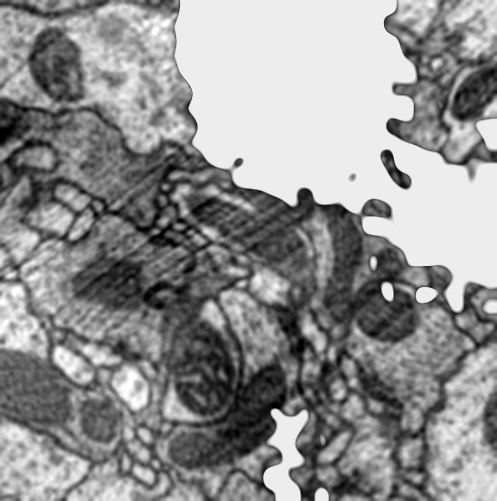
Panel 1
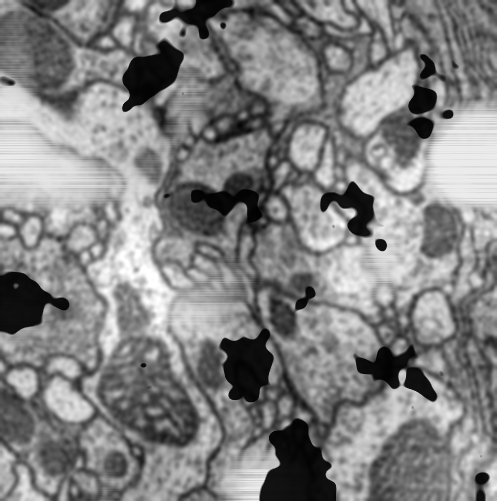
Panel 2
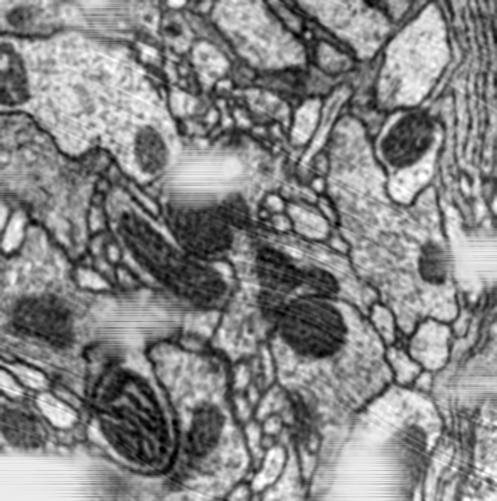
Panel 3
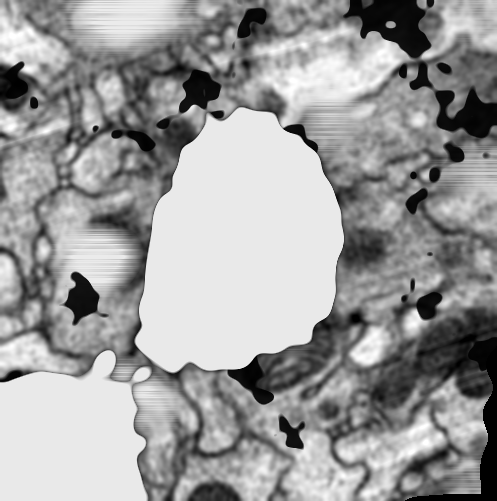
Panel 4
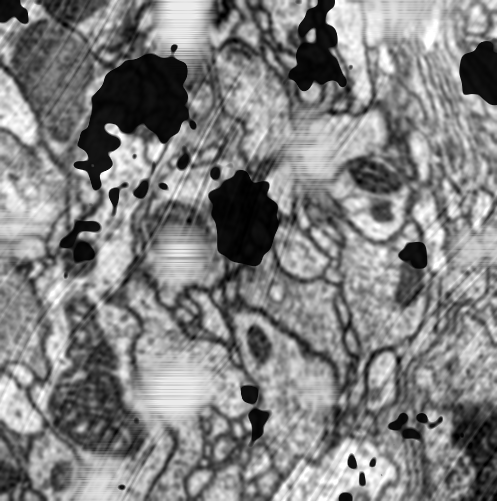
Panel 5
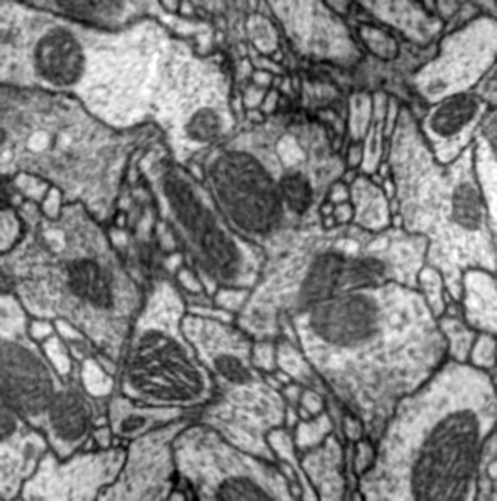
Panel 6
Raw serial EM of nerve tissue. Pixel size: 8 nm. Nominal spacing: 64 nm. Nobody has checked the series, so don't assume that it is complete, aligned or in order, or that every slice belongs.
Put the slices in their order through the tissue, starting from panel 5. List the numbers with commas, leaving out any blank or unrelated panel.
5, 2, 4, 6, 3, 1

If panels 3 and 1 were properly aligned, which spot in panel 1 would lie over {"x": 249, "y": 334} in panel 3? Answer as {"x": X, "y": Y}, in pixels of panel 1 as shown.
{"x": 315, "y": 306}

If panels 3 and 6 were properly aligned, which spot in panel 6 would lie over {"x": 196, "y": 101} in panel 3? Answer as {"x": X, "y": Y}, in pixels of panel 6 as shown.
{"x": 257, "y": 77}

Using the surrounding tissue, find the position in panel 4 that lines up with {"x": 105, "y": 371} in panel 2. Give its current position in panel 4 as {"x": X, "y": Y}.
{"x": 333, "y": 319}

